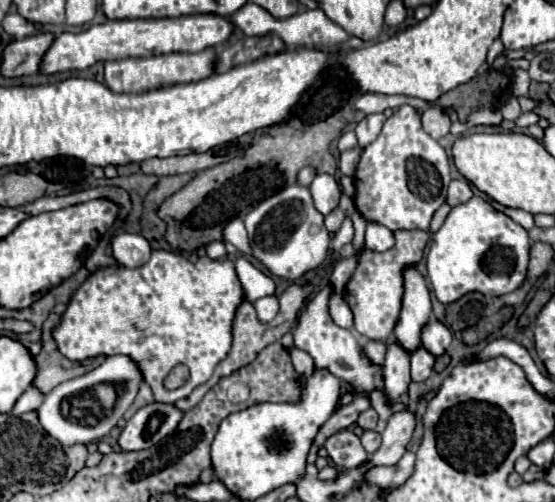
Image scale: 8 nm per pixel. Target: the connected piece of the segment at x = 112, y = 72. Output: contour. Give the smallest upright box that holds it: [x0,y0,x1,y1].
[104,49,214,93]

